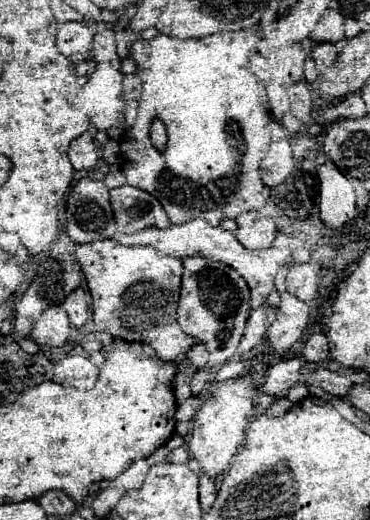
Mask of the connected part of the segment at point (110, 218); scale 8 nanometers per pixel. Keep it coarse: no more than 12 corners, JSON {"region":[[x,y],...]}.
{"region":[[83,178],[69,196],[75,244],[117,236],[109,188]]}

